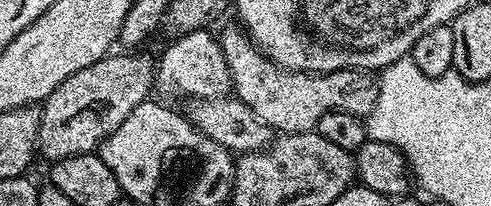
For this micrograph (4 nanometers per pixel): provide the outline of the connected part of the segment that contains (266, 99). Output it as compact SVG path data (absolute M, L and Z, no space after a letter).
M236 30L227 32L225 36L222 34L219 39L221 52L229 70L229 82L236 98L244 101L251 109L251 113L255 113L255 117L259 117L259 121L263 121L273 128L274 132L294 135L314 130L319 117L323 117L323 113L328 111L346 111L352 115L367 117L375 109L379 89L374 72L360 71L354 67L349 71L327 71L324 73L288 71L286 67L280 67L279 64L269 60L266 55L261 54L253 46L252 39L245 34L244 30Z

